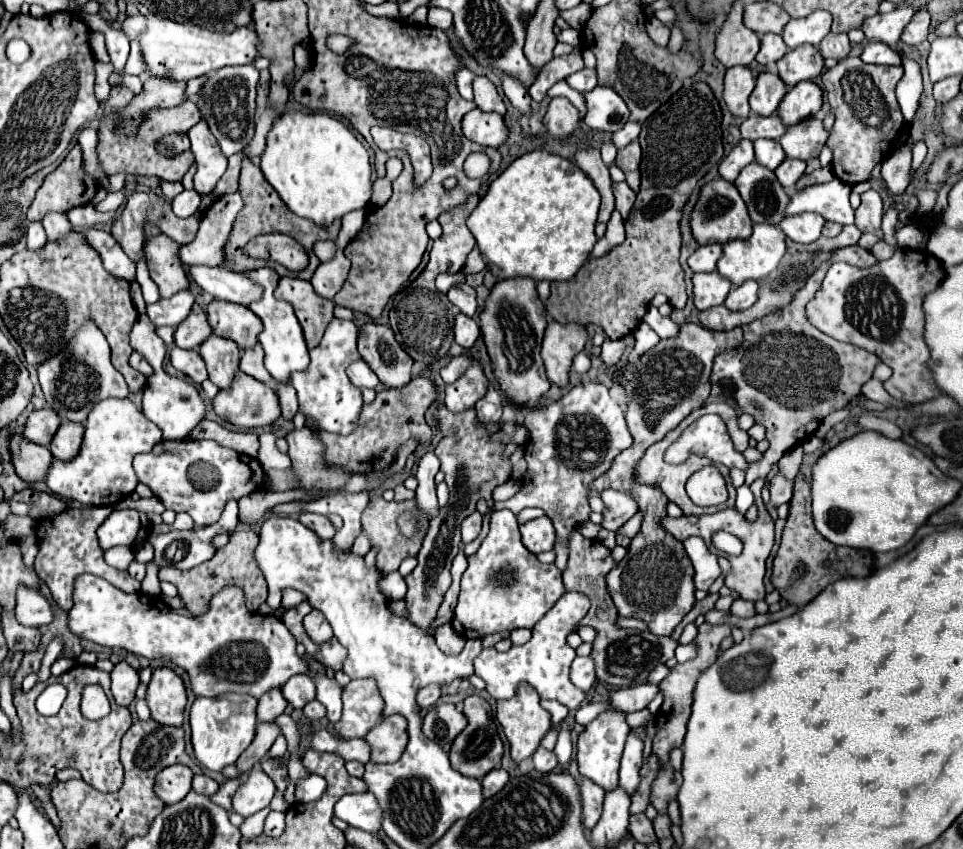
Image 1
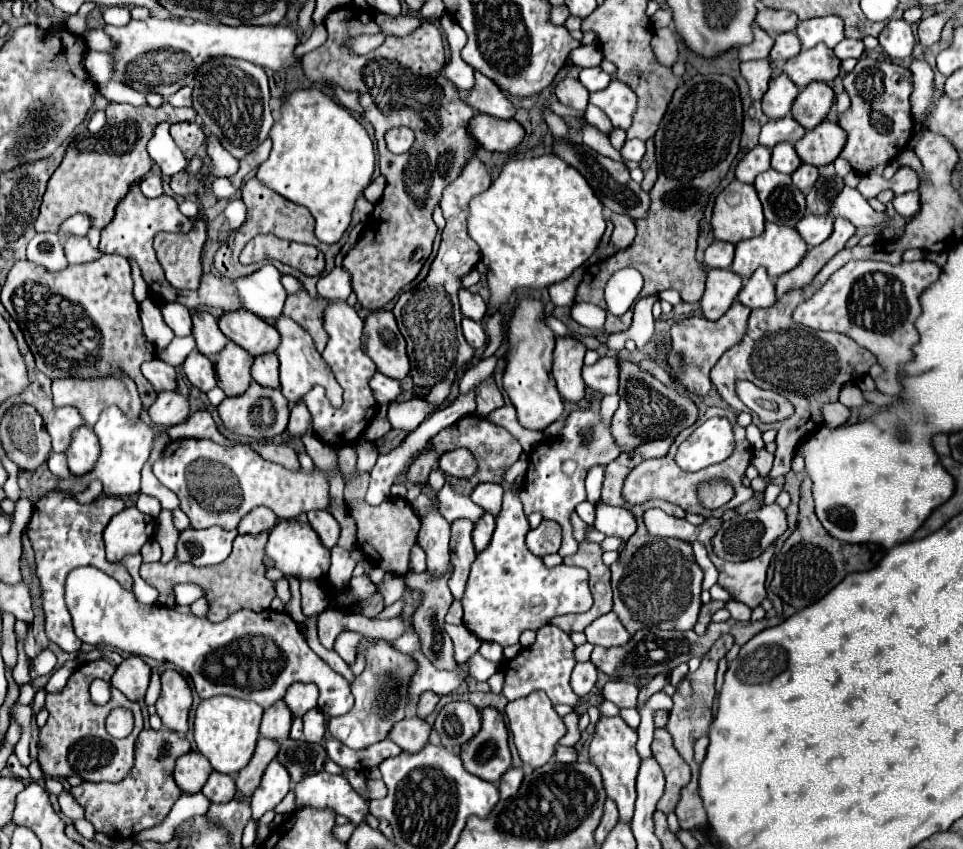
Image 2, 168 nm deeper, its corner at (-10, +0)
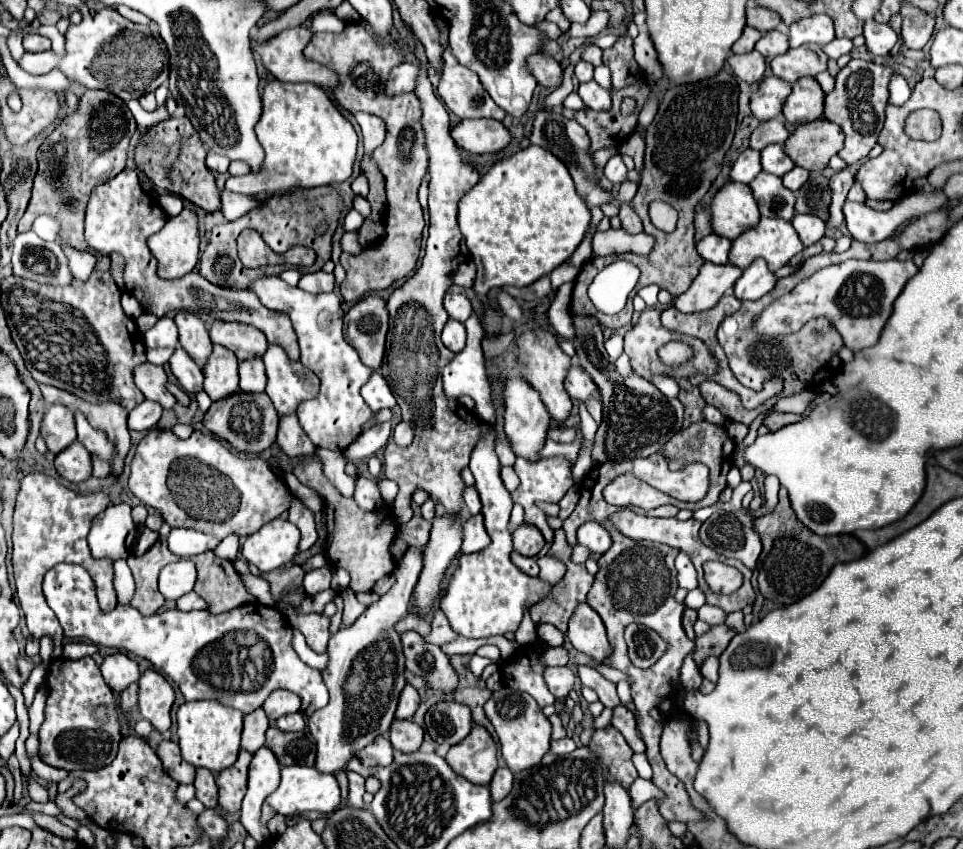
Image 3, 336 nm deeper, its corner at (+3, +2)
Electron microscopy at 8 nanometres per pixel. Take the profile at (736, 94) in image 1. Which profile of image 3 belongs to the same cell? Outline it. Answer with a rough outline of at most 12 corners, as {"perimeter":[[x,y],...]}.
{"perimeter":[[759,51],[731,55],[735,77],[747,83],[763,79],[765,57]]}

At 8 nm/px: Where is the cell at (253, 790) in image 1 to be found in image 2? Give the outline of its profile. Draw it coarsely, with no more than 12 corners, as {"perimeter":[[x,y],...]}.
{"perimeter":[[274,759],[250,797],[258,821],[290,791],[288,771]]}

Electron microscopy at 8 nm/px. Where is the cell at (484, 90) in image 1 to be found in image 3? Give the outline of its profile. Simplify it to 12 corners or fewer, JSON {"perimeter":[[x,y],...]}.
{"perimeter":[[449,47],[437,93],[457,119],[505,111]]}

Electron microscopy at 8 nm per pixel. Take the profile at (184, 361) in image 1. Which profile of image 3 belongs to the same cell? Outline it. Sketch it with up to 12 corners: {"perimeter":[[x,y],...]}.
{"perimeter":[[181,347],[169,369],[187,393],[203,391],[201,367]]}

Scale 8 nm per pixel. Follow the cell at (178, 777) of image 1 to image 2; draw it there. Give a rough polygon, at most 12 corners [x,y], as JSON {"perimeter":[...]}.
{"perimeter":[[190,751],[176,761],[174,781],[192,795],[204,787],[212,765]]}

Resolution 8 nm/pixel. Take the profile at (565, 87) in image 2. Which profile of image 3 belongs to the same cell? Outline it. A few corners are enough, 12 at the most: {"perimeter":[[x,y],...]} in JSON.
{"perimeter":[[533,53],[527,69],[543,87],[561,85],[563,69],[549,55]]}

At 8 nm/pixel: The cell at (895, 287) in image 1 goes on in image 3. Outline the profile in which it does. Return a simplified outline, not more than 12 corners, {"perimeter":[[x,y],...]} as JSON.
{"perimeter":[[849,259],[763,309],[759,337],[827,317],[851,351],[879,341],[913,261]]}

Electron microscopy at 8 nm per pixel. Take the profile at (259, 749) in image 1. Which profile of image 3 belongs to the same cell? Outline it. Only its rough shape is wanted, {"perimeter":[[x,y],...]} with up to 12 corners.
{"perimeter":[[241,751],[235,765],[217,775],[219,807],[241,809],[251,753]]}

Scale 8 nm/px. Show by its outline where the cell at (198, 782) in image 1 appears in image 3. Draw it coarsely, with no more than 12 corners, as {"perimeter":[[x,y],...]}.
{"perimeter":[[197,769],[195,789],[207,809],[217,807],[215,777]]}

